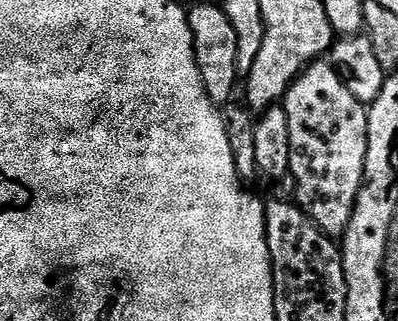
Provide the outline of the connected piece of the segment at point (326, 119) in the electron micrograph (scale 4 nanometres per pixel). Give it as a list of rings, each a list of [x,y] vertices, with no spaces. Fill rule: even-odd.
[[[323,58],[291,83],[281,106],[289,118],[289,176],[295,179],[294,203],[327,236],[342,237],[363,185],[367,108],[349,94],[349,86],[345,86],[334,64]]]

